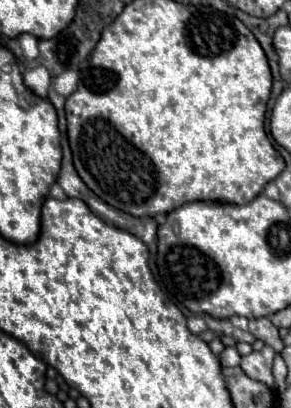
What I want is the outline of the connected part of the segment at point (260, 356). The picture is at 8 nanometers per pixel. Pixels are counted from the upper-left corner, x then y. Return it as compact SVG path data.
M265 345L261 351L253 351L249 355L243 355L241 357L241 369L251 379L263 381L271 387L275 383L275 379L273 379L273 355L275 355L275 351Z

